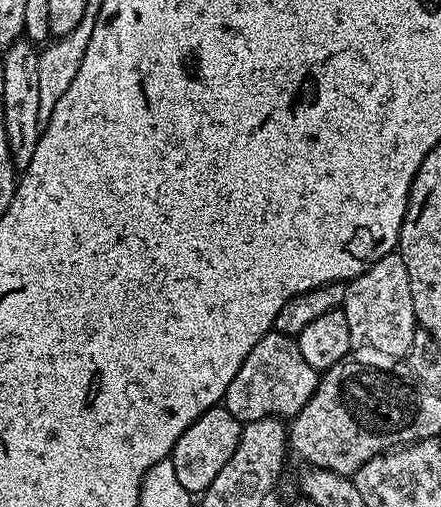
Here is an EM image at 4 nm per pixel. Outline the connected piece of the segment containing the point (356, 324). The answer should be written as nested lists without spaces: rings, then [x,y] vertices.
[[[397,252],[389,253],[361,276],[350,279],[346,287],[347,295],[341,309],[345,320],[349,320],[352,347],[386,358],[406,359],[409,344],[413,344],[417,323],[405,260]]]

